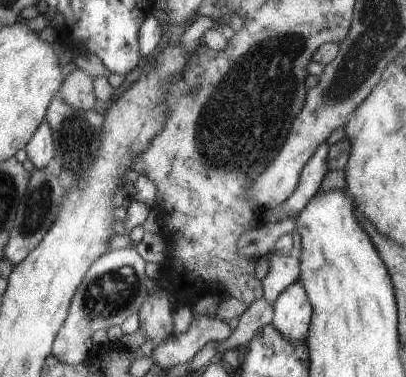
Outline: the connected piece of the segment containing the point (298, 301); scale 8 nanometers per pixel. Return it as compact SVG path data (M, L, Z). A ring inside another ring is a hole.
M292 283L271 304L271 325L288 341L305 341L310 328L312 308L303 285Z

